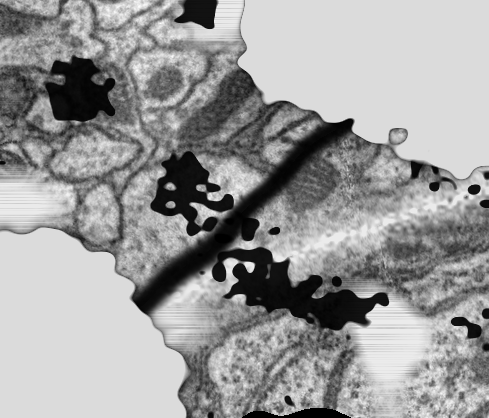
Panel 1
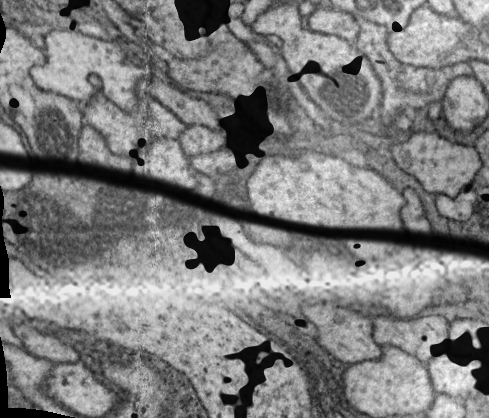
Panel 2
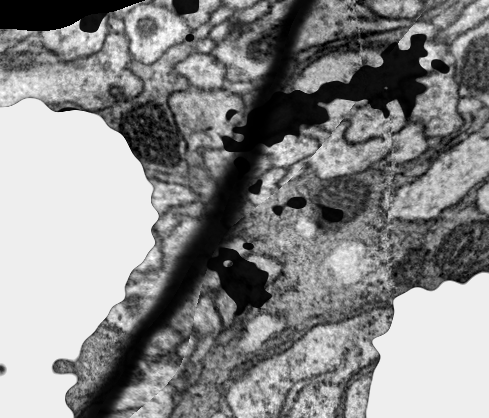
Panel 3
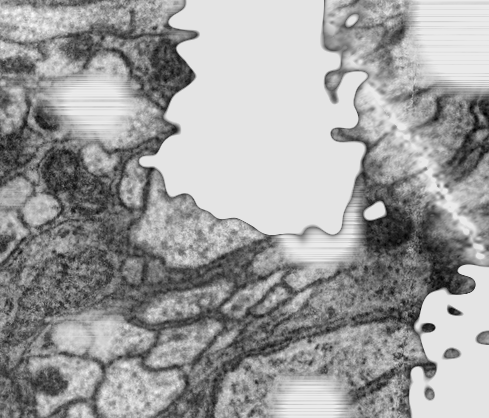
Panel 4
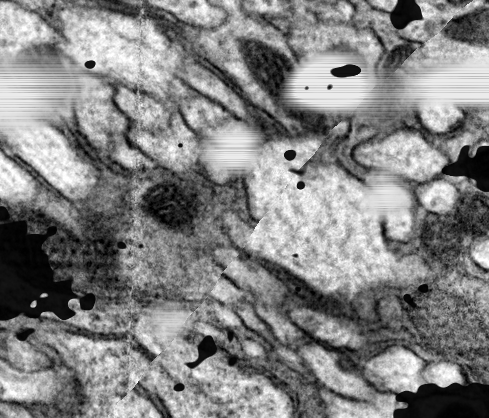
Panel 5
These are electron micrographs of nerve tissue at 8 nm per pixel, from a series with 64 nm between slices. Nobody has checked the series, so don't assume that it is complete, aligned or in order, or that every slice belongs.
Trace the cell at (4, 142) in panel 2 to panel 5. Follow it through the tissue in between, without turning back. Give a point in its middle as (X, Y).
(39, 144)

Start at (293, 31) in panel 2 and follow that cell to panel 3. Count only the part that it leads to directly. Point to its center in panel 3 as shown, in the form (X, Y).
(204, 118)

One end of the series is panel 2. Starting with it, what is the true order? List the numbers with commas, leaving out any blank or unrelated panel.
2, 4, 5, 1, 3

